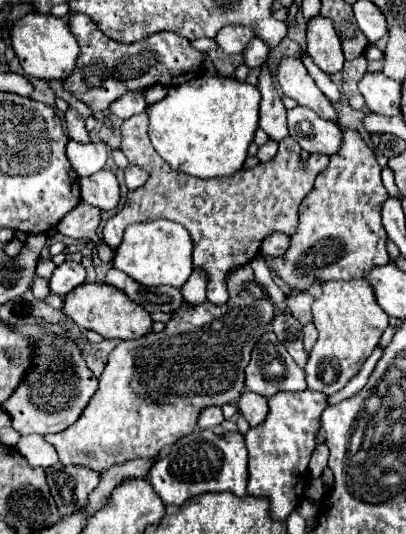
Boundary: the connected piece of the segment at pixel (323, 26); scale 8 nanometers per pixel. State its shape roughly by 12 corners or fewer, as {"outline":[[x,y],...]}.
{"outline":[[329,18],[307,22],[307,54],[325,74],[343,68]]}

